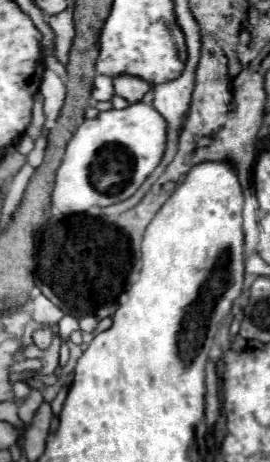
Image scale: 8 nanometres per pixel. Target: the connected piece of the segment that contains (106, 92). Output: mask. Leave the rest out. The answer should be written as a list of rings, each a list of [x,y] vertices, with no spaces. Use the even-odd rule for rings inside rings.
[[[97,76],[93,86],[93,100],[111,100],[113,98],[113,80],[109,76]]]

